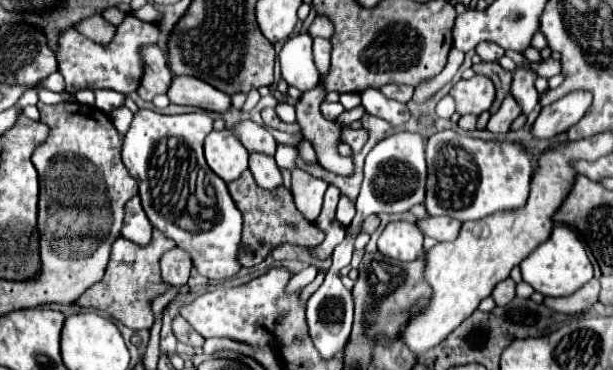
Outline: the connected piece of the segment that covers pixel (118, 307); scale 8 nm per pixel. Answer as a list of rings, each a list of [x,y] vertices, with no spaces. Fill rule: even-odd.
[[[153,229],[153,241],[149,245],[133,245],[125,241],[125,237],[117,237],[111,249],[111,259],[107,265],[107,271],[99,283],[95,283],[91,289],[87,289],[75,305],[79,307],[97,307],[107,311],[111,317],[115,317],[123,325],[131,327],[133,331],[141,329],[151,329],[153,325],[153,313],[151,313],[151,299],[161,295],[169,285],[161,283],[161,273],[159,273],[159,261],[165,251],[173,249],[175,241],[165,237],[161,231]]]

